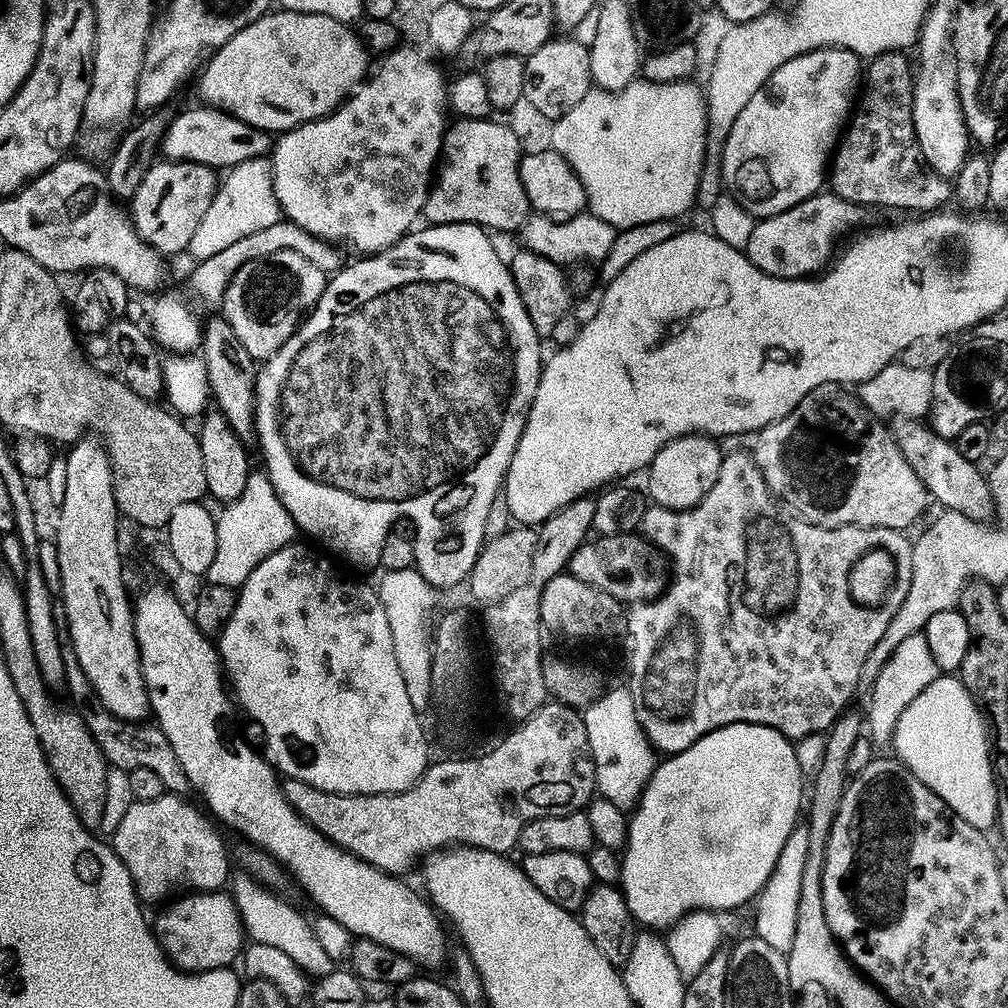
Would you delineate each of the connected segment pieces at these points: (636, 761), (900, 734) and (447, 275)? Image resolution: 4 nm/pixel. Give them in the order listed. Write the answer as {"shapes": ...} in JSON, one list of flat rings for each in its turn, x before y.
{"shapes":[[[626,690,605,691,583,709,582,723,586,726,587,755,592,755,592,768,596,771,594,788,601,797,621,810,628,810,640,799,641,792,655,771,658,756,636,721,632,696]],[[940,674,906,708,897,720,893,732,891,747,896,748,895,759,899,760,958,818,966,818,970,826,981,830,995,825,998,820,998,781,994,775,994,760,990,755,990,736,986,731,986,721,980,715,979,708,972,700,972,695,966,690,964,683,952,674]],[[454,223,454,224,440,224,440,225,429,225,424,226,424,229,421,232,416,232,417,230,409,231,407,236,401,238,401,240,396,241,395,244,391,244,389,248,385,248,383,252,388,255,388,268,384,268,383,270,376,271,376,290,382,290,383,288,397,288,398,286,402,286,403,284,409,284,410,282,422,282,422,281,452,281,456,285,461,283,467,284,471,286,471,288,477,293,483,293,483,297,485,298,485,302,491,302,492,307,494,307,496,313,500,313,500,316,504,317,503,323,505,323,505,327,510,330,510,320,516,320,516,314,522,314,522,308,524,304,522,304,522,298,520,298,520,293,516,288,516,284,514,284,514,280,512,278,511,270,509,267,509,263,500,256,499,252,496,250,493,242,490,240,489,236,491,236,485,229,481,228,476,224,468,224,468,223]]]}

